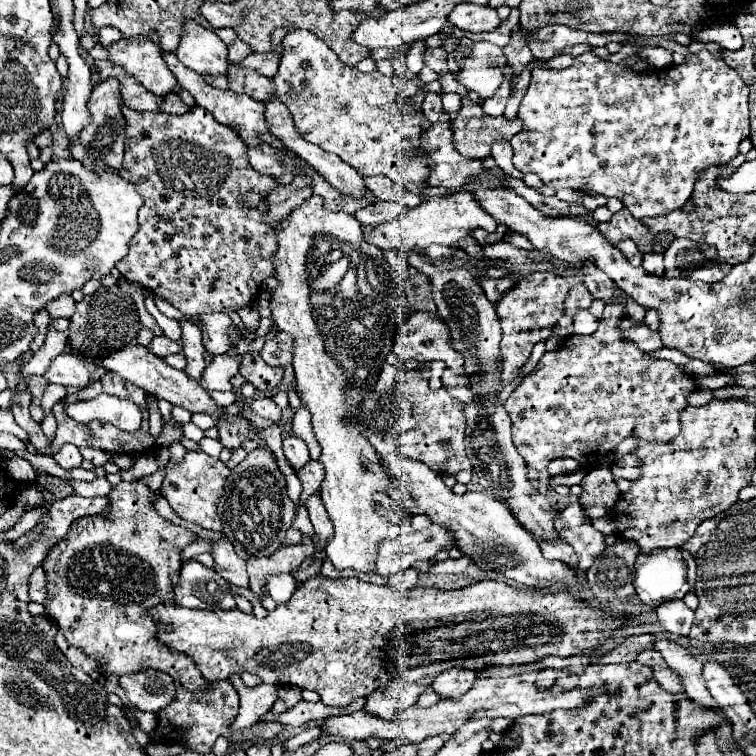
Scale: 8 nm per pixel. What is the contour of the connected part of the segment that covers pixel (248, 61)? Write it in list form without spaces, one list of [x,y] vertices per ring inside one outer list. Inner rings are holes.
[[[270,52],[270,54],[250,54],[246,56],[242,62],[238,62],[238,66],[248,66],[258,70],[260,74],[274,78],[278,72],[278,64],[280,64],[280,52]]]

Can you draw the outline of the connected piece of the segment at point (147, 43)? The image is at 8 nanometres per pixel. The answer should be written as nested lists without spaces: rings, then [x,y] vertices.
[[[148,36],[118,40],[110,48],[110,60],[138,78],[146,90],[156,96],[166,96],[178,88],[178,80],[164,64],[164,50]]]

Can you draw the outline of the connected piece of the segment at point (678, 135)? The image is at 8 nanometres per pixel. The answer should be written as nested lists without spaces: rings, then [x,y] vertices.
[[[700,50],[692,58],[686,60],[684,66],[670,66],[664,70],[650,70],[648,74],[634,74],[618,64],[612,64],[608,60],[598,58],[592,52],[586,52],[578,58],[574,58],[572,66],[562,68],[562,70],[552,70],[552,68],[534,68],[532,70],[532,80],[528,86],[528,92],[524,94],[520,108],[518,108],[518,118],[524,124],[524,130],[512,136],[510,144],[514,148],[514,166],[526,174],[534,172],[542,178],[542,182],[554,190],[560,188],[572,188],[572,190],[582,190],[582,192],[596,192],[604,196],[614,196],[624,202],[624,206],[632,212],[634,218],[646,218],[646,216],[660,216],[674,212],[682,208],[682,204],[692,196],[694,182],[698,174],[716,164],[726,164],[738,154],[738,144],[748,136],[750,120],[748,120],[748,86],[742,82],[736,70],[732,70],[724,60],[714,58],[708,50]]]

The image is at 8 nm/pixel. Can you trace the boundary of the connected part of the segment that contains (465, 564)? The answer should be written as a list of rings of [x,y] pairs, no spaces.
[[[462,556],[462,558],[456,558],[456,560],[448,558],[448,560],[434,563],[429,572],[434,574],[458,574],[458,572],[468,568],[470,564],[472,564],[472,560],[468,556]]]

